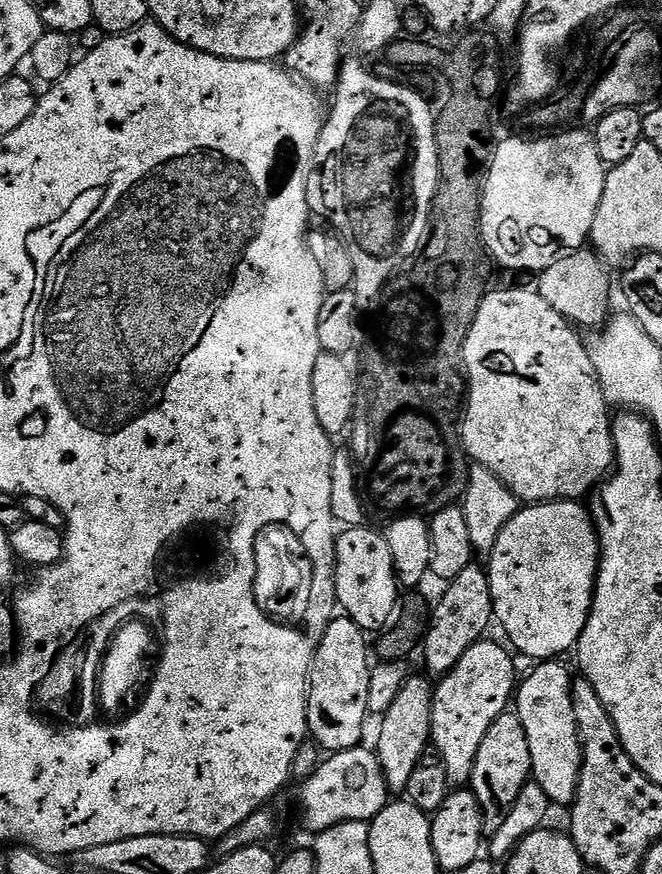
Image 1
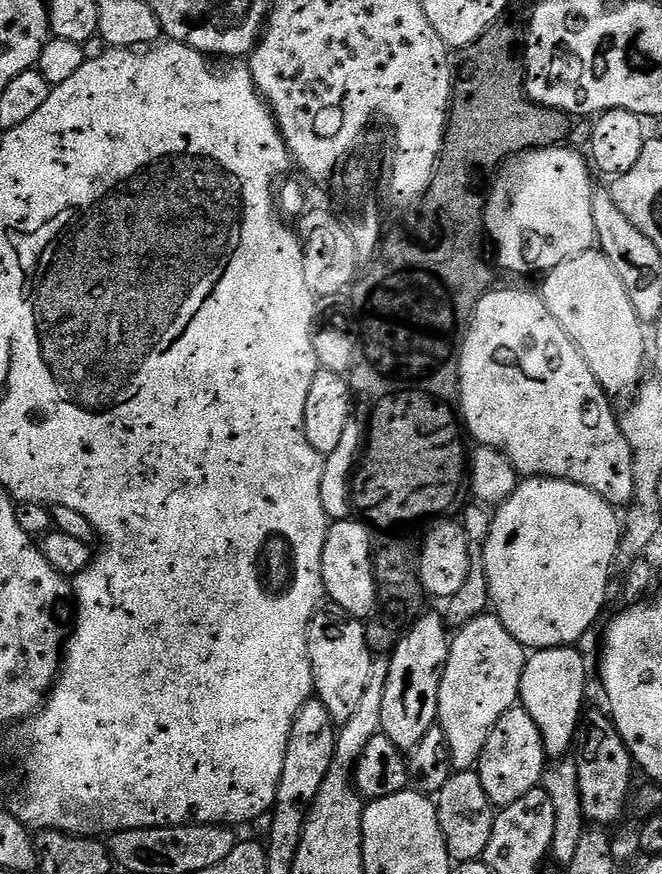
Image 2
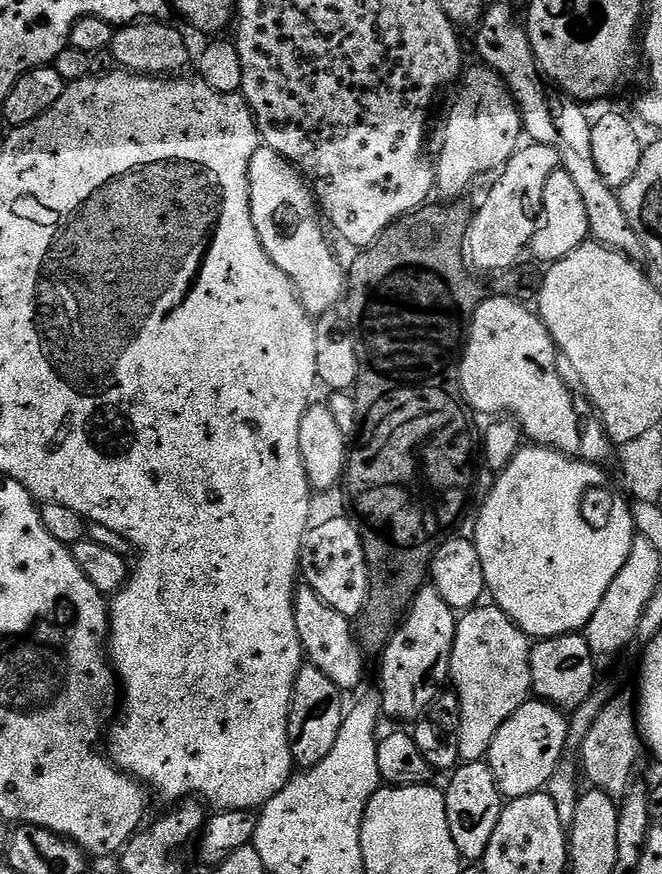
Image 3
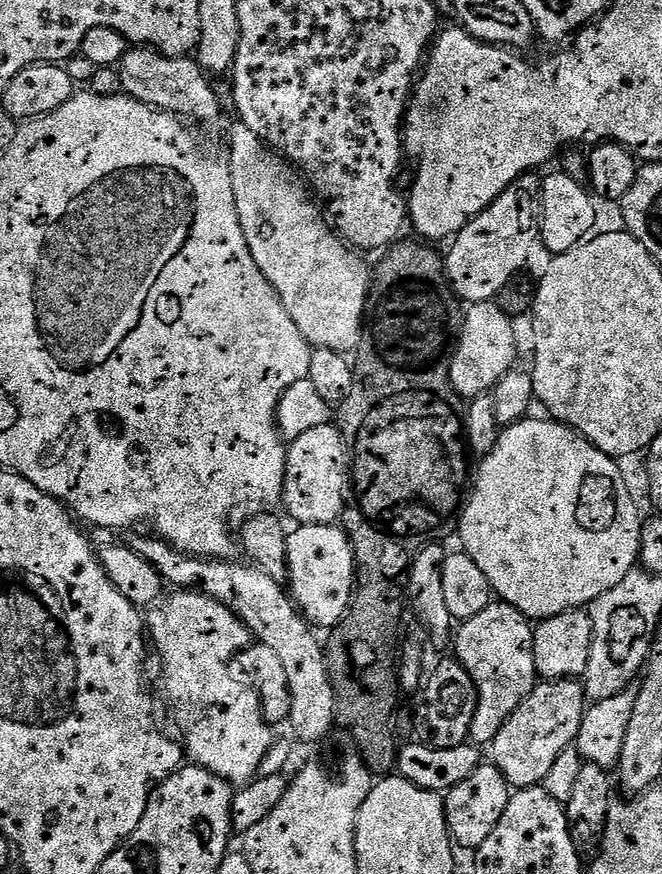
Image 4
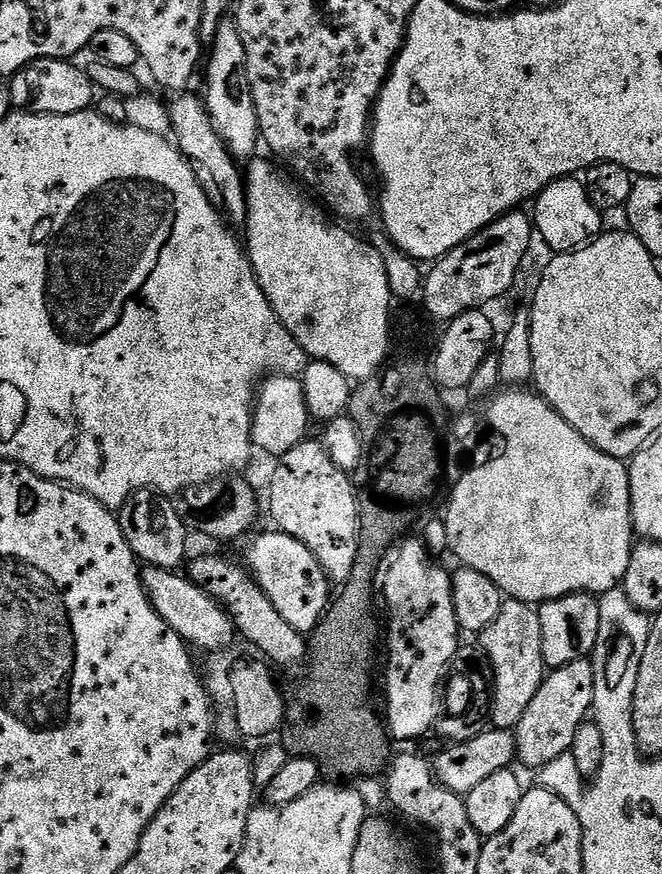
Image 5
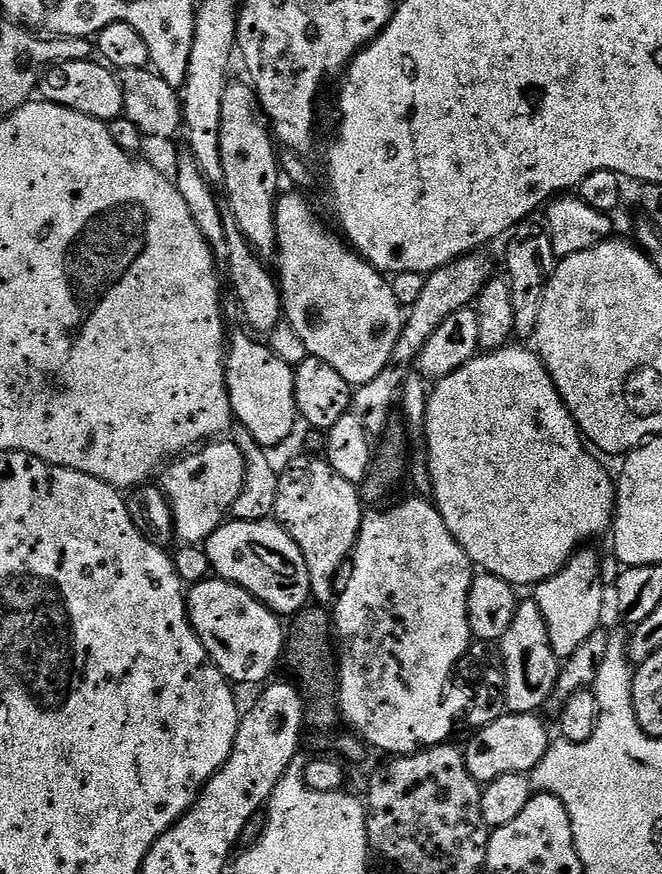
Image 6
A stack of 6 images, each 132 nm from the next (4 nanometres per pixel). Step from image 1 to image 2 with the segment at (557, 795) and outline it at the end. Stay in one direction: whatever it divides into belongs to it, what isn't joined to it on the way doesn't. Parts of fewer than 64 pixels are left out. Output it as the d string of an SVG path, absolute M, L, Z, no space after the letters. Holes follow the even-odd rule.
M579 647L542 648L525 659L520 683L519 703L534 718L542 734L544 754L548 758L567 757L572 751L576 727L581 727L586 705L586 685L589 683L586 657Z

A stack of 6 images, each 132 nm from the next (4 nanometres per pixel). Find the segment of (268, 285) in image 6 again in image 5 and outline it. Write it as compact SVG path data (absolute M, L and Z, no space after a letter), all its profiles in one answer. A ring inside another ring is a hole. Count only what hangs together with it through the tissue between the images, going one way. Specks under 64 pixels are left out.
M180 94L170 104L171 135L180 152L192 165L194 174L210 202L229 225L247 225L248 222L248 189L242 168L239 168L237 157L225 146L224 140L216 133L214 122L208 113L207 103L196 96Z

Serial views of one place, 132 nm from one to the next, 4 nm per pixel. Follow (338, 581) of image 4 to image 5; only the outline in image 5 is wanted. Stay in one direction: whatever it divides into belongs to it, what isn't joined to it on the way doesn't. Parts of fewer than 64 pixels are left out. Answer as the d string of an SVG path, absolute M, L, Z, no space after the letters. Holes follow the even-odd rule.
M271 530L272 532L264 532L261 536L253 535L251 537L252 545L248 548L247 567L254 575L257 584L269 596L270 602L277 608L278 613L282 614L282 618L286 620L294 628L294 630L311 634L324 618L324 613L330 607L330 596L328 600L328 588L330 589L330 581L324 568L316 561L316 555L307 548L302 542L298 542L293 536L287 536L285 532L279 530Z

